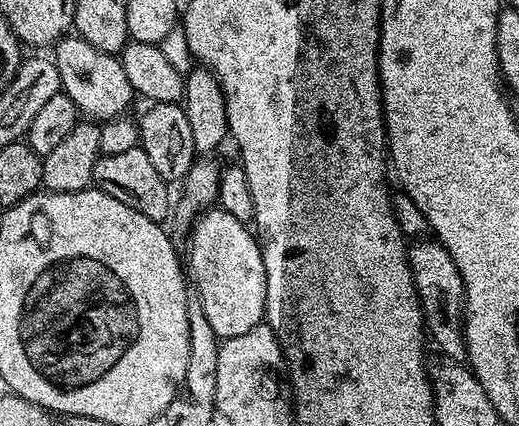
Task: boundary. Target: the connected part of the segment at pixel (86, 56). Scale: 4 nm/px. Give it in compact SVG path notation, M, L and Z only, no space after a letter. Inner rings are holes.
M66 36L58 40L51 50L52 62L57 65L61 89L75 104L78 115L98 124L120 118L135 101L131 80L123 72L123 64L116 54L104 54L87 40Z

